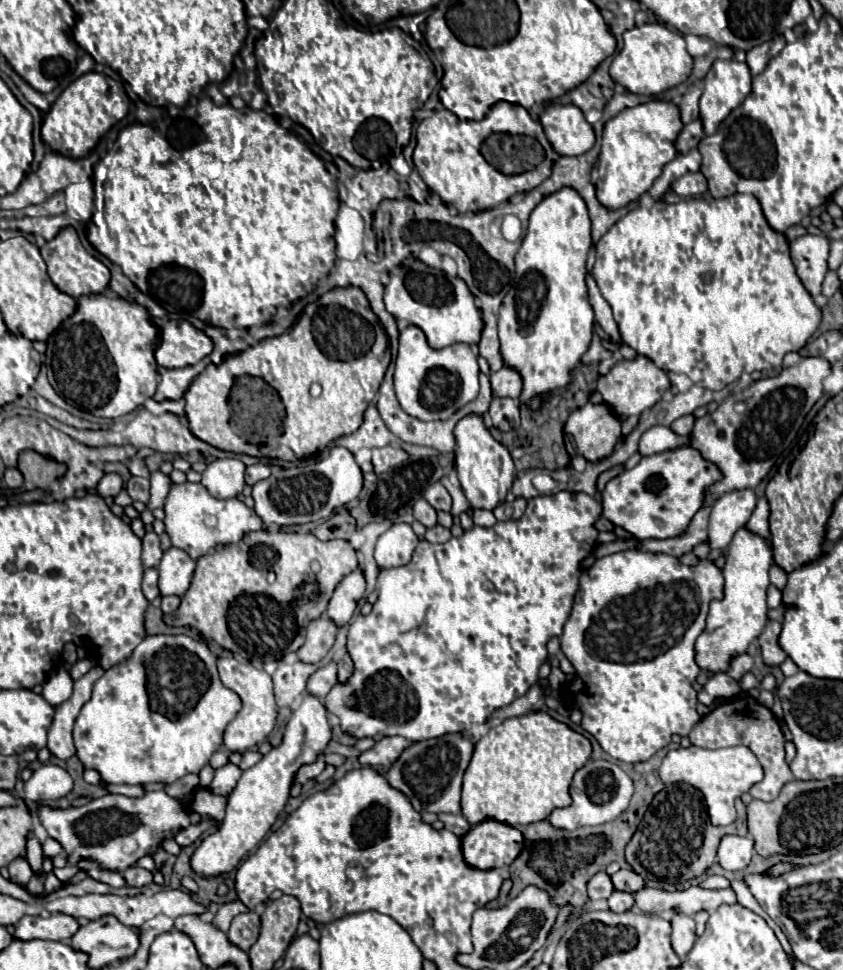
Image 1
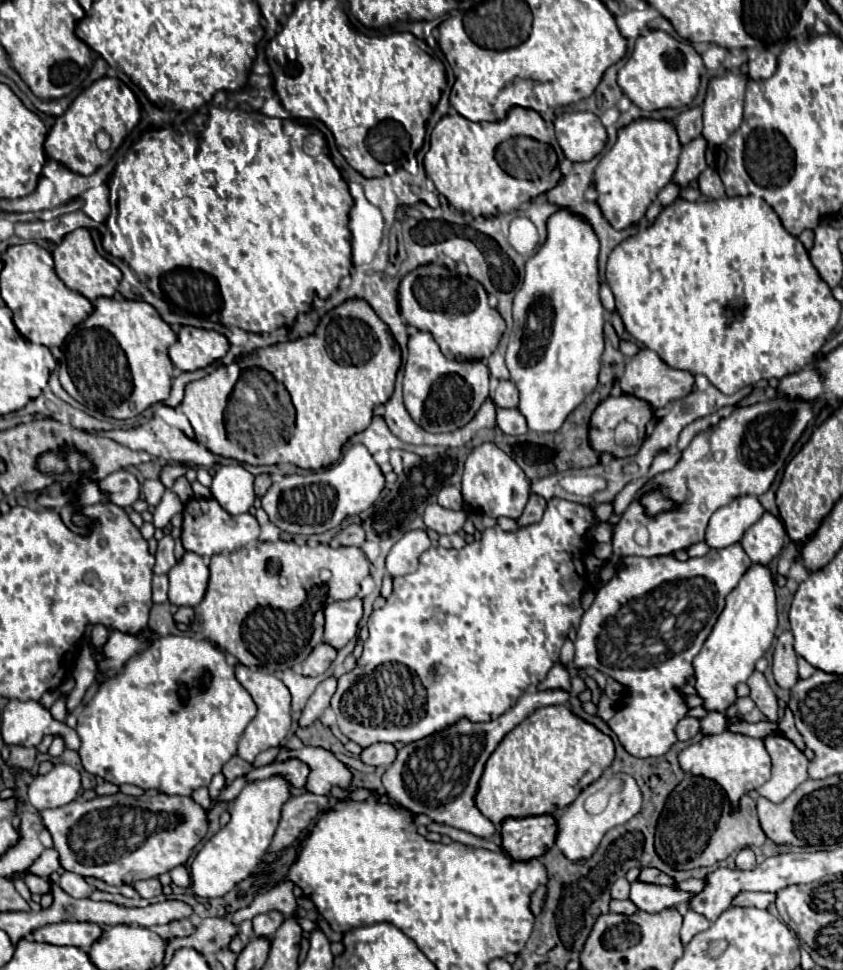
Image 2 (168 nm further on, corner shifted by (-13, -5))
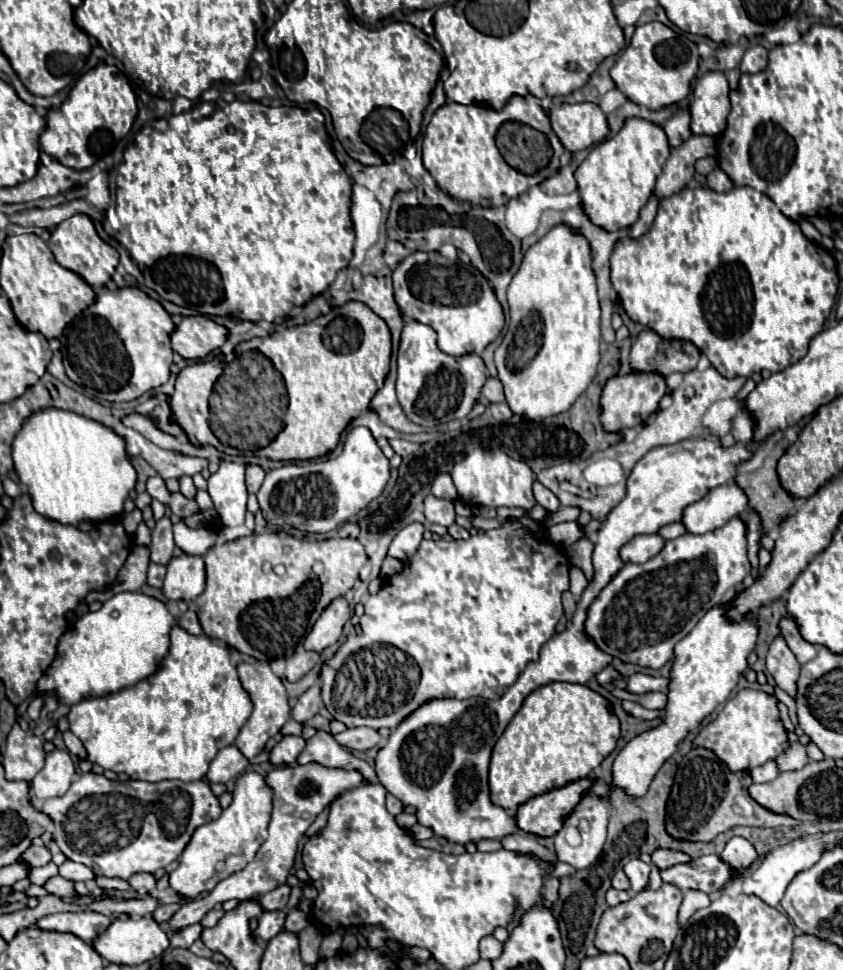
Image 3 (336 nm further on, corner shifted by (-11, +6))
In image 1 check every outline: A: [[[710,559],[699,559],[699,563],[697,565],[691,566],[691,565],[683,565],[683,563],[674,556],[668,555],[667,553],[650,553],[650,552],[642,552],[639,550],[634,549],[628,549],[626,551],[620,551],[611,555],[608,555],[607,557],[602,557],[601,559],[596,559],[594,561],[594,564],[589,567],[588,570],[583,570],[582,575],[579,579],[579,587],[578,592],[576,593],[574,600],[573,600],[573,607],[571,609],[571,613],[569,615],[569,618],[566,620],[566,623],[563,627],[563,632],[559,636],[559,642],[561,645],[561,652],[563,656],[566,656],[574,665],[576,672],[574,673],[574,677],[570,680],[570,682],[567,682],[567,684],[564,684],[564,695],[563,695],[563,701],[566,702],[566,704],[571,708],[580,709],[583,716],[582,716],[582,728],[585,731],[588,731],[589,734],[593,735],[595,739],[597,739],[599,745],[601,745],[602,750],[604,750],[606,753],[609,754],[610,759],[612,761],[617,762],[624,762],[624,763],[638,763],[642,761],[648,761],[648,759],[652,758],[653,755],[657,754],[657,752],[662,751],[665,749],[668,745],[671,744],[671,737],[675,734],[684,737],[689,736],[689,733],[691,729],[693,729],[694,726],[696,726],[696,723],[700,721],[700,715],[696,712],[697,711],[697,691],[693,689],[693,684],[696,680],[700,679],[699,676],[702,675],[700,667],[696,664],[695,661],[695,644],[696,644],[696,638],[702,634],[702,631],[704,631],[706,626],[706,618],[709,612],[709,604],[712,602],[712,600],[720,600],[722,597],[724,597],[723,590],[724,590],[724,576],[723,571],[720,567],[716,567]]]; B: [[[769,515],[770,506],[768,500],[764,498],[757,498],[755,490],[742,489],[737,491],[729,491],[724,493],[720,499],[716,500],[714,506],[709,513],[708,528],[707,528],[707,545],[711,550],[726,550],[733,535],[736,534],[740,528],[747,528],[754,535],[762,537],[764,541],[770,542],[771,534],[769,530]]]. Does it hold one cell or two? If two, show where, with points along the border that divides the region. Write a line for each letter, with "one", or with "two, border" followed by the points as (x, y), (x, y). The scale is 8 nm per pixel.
A: one
B: two, border (757, 498), (753, 511), (745, 523), (745, 527)

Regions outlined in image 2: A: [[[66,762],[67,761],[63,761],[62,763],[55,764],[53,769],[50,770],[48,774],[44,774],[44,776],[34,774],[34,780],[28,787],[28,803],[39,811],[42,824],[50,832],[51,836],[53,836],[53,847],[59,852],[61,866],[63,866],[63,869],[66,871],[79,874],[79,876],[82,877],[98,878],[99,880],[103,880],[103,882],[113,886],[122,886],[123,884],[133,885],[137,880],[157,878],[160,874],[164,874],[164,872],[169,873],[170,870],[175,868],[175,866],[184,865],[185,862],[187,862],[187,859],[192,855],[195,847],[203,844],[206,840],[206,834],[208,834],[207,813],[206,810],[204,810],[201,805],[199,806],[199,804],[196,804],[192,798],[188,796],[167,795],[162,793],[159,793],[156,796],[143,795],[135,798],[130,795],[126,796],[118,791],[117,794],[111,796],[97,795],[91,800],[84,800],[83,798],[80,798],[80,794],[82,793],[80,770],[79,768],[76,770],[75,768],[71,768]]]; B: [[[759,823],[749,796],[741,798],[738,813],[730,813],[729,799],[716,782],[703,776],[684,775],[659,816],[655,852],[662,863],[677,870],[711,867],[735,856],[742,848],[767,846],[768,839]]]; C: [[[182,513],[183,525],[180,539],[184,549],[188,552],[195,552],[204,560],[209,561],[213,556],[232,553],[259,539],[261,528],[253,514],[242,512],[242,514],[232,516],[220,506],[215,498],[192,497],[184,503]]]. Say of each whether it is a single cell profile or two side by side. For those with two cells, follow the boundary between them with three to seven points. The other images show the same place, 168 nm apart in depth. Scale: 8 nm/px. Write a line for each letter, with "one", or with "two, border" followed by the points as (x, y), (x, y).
A: two, border (79, 798), (56, 807), (42, 808), (39, 811)
B: one
C: one

